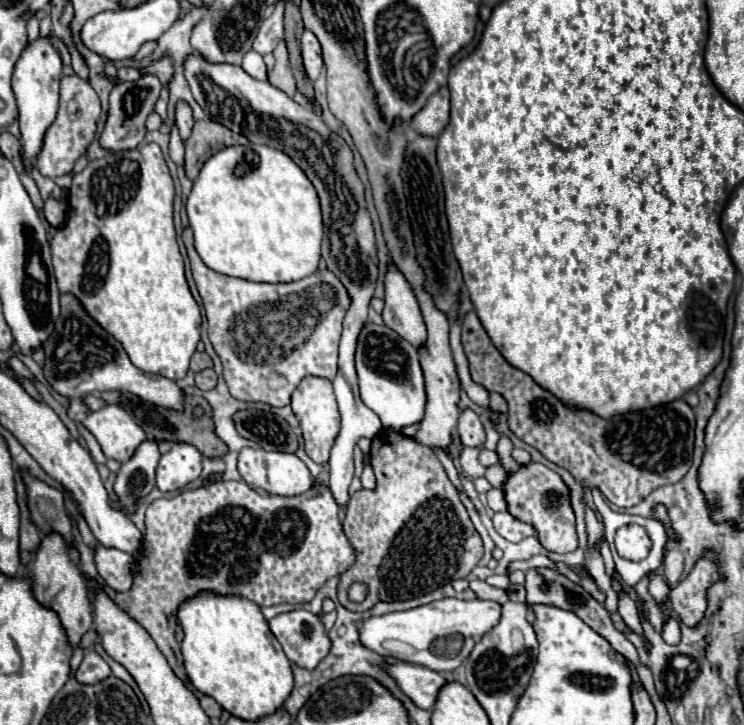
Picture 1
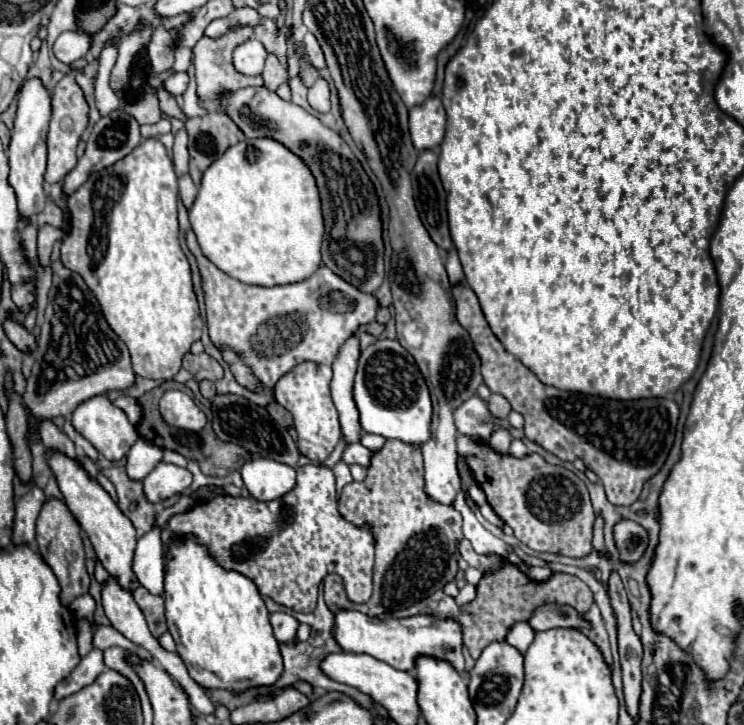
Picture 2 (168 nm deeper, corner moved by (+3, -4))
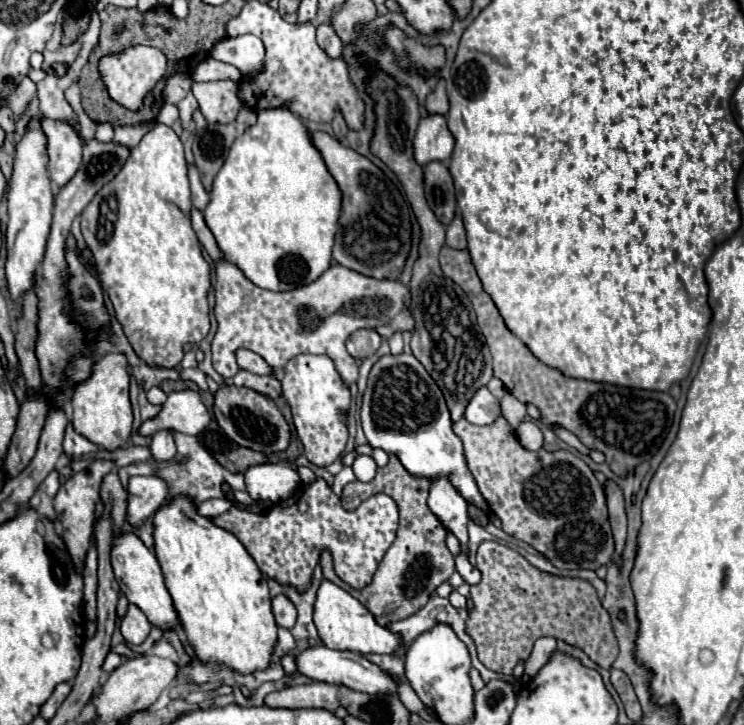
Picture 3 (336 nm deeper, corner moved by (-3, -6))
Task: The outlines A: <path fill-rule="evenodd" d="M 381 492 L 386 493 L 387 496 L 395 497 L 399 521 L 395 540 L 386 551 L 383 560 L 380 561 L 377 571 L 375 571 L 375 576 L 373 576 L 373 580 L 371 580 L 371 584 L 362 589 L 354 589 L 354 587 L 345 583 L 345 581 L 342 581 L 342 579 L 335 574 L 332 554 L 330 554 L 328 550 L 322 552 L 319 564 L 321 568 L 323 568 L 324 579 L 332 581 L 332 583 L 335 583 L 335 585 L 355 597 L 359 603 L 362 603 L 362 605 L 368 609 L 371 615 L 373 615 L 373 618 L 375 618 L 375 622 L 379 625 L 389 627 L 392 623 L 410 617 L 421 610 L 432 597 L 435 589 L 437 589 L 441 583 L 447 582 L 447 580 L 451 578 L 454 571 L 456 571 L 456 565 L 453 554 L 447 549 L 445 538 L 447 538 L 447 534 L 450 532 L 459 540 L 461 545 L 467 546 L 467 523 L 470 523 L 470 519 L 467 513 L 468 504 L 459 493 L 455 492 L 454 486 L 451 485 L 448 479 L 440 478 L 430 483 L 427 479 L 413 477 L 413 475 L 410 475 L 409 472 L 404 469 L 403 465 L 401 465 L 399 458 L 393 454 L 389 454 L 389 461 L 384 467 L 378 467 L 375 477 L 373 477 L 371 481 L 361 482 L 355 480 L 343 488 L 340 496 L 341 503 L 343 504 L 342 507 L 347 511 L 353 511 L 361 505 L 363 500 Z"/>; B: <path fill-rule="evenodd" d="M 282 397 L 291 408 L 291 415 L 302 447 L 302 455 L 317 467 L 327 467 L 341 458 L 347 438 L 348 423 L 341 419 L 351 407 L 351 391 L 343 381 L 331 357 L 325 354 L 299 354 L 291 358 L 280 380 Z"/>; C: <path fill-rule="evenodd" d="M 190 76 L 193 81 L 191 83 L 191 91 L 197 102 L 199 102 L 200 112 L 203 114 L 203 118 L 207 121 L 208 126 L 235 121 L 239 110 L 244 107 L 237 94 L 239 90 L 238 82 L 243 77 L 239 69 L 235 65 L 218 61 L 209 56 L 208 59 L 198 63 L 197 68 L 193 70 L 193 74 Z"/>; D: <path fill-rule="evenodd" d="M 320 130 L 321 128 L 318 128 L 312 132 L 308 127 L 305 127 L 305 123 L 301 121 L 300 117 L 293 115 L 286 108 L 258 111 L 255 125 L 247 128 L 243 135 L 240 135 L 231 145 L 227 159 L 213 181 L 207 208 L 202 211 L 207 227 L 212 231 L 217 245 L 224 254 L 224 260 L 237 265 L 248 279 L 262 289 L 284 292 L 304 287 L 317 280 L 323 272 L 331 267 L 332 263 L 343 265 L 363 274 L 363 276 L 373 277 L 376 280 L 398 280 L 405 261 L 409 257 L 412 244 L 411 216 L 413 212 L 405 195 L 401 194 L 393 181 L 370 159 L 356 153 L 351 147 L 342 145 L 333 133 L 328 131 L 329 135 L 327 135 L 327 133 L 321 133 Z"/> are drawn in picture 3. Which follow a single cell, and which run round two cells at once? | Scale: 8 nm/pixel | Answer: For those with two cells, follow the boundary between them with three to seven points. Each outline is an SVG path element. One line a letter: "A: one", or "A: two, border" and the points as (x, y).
A: two, border (431, 483), (427, 497), (428, 509), (448, 531)
B: one
C: two, border (193, 82), (223, 79), (235, 80), (237, 82)
D: two, border (312, 132), (311, 140), (341, 193), (341, 210), (331, 249), (331, 259), (333, 262)

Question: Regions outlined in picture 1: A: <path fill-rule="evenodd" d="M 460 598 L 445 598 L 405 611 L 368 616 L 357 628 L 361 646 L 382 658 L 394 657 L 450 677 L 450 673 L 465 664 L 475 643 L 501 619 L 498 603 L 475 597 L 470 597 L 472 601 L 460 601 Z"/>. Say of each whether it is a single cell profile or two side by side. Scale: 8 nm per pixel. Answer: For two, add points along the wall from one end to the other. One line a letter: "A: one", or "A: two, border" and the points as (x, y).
A: one

